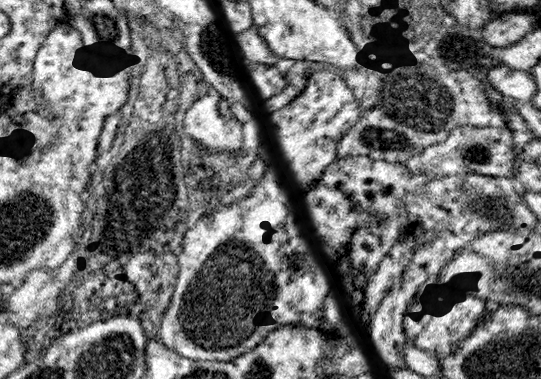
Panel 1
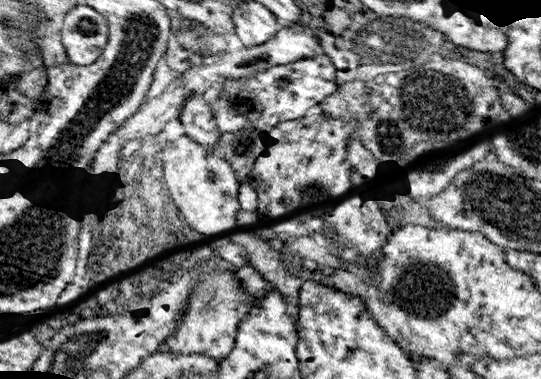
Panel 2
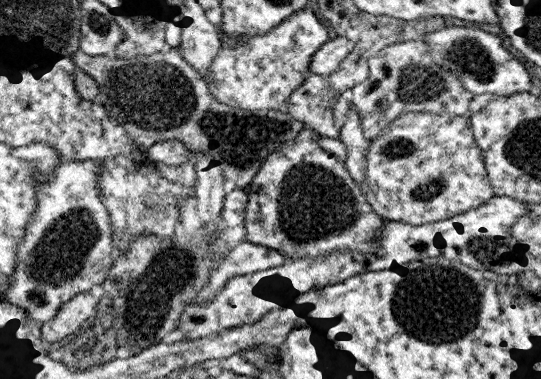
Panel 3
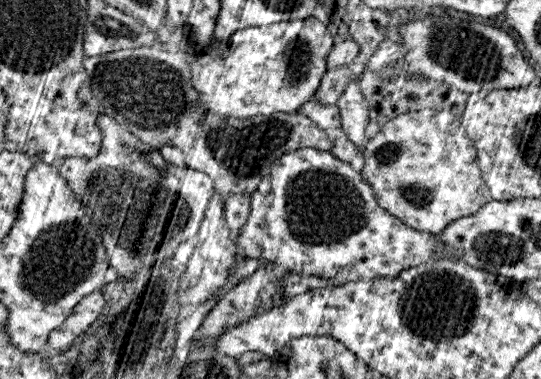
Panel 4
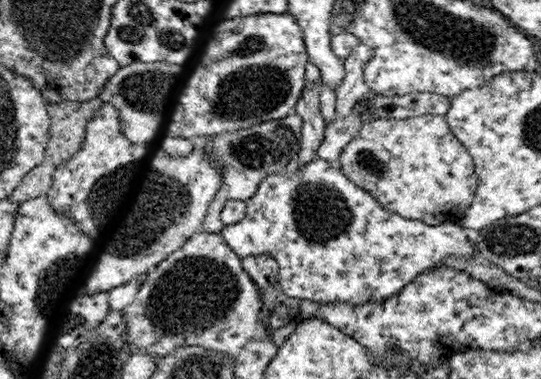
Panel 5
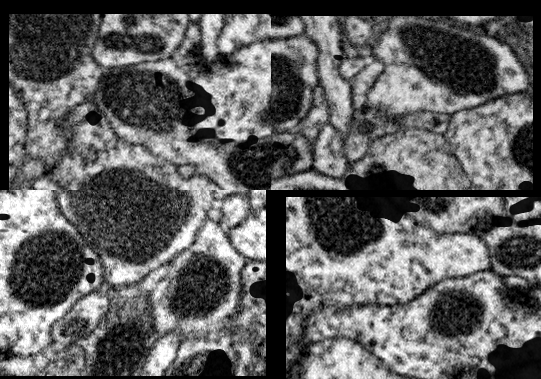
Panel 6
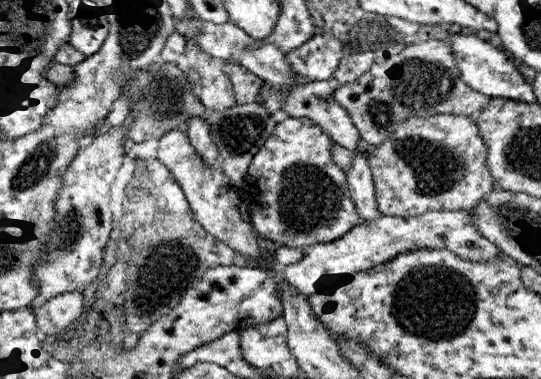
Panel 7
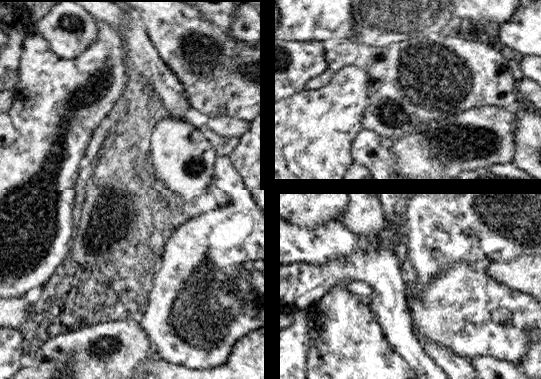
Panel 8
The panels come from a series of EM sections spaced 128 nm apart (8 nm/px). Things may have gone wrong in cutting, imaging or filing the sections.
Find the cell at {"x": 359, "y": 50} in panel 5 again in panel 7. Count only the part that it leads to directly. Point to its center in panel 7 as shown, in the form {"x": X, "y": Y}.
{"x": 421, "y": 81}

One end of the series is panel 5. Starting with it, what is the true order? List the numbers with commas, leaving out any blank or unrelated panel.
5, 6, 4, 3, 7, 2, 8, 1

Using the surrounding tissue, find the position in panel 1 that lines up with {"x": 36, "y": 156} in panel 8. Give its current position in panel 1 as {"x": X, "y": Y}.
{"x": 53, "y": 152}

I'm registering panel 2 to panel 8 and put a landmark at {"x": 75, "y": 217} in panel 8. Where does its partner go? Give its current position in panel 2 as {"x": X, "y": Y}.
{"x": 88, "y": 230}

